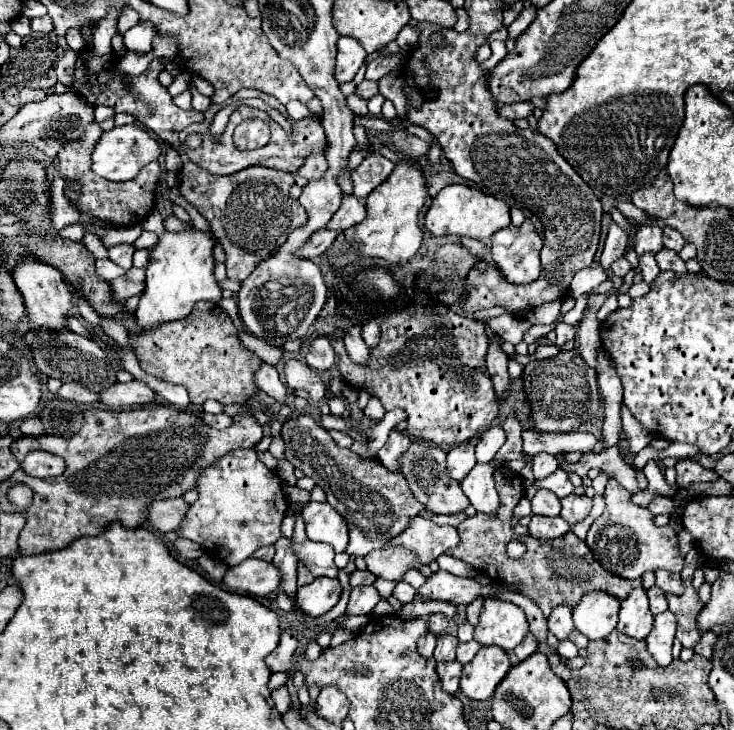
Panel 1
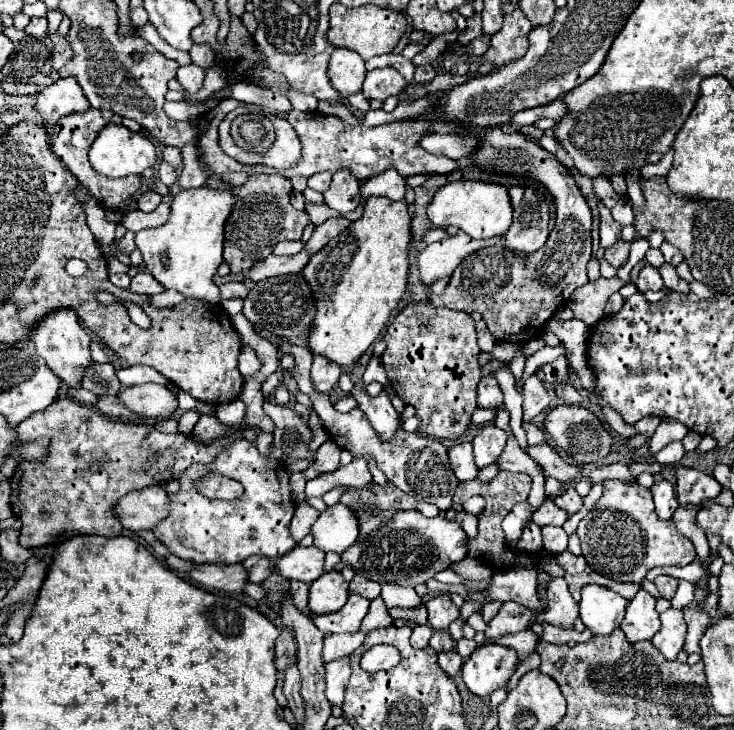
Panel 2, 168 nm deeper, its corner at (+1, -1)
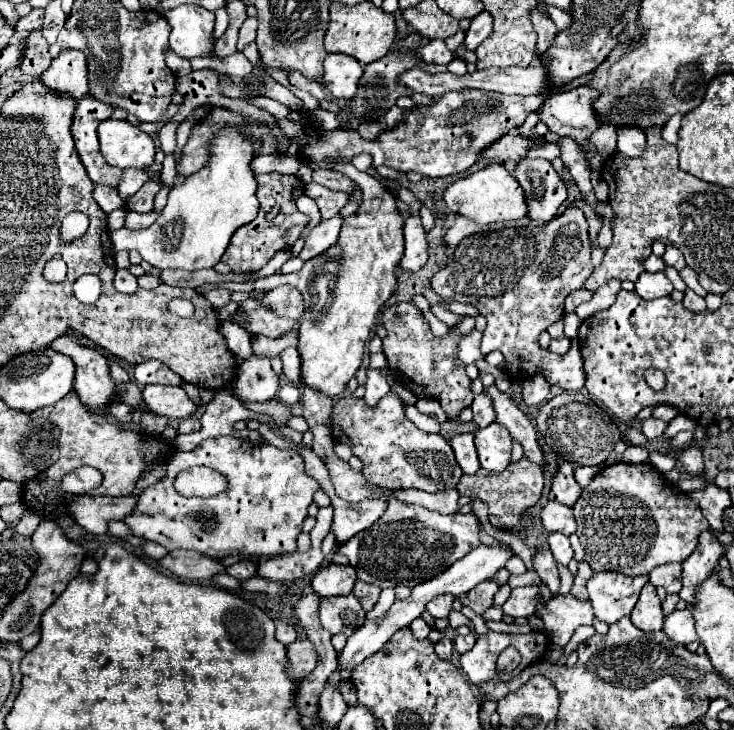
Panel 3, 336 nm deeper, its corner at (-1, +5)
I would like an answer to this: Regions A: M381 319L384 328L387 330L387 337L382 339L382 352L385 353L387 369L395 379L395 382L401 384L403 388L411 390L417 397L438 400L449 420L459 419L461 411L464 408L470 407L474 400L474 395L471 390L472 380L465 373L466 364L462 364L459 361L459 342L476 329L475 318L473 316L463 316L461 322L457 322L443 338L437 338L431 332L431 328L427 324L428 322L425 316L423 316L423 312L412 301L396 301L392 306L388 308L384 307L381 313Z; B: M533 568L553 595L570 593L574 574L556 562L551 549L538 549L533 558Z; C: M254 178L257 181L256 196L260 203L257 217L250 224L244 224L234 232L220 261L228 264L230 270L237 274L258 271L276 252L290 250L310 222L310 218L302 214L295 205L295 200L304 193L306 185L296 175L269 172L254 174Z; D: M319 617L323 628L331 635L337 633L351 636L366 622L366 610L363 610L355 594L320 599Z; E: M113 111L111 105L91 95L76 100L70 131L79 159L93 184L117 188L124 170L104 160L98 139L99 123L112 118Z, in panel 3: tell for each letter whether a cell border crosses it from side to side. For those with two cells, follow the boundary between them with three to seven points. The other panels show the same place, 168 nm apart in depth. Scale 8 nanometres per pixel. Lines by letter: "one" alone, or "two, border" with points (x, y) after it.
A: one
B: two, border (557, 562), (556, 568), (560, 581), (559, 594)
C: one
D: one
E: one

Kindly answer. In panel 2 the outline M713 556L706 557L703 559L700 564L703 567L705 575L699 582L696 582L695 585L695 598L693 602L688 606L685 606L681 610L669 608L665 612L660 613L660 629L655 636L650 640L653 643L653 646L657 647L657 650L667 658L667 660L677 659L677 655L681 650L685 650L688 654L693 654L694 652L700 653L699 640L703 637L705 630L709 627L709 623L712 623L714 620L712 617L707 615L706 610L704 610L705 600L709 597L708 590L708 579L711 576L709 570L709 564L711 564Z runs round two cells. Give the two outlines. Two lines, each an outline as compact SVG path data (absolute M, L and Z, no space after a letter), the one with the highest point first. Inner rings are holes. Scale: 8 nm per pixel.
M710 555L700 562L705 575L699 582L694 584L695 598L693 598L693 602L682 609L688 627L684 644L684 650L688 654L693 654L694 652L700 653L699 640L701 640L705 630L709 627L709 623L712 623L714 620L704 610L705 600L710 594L708 590L708 579L711 576L709 564L711 564L712 560L713 556Z
M669 608L660 613L659 632L650 642L667 660L675 660L679 652L684 649L687 628L683 610Z

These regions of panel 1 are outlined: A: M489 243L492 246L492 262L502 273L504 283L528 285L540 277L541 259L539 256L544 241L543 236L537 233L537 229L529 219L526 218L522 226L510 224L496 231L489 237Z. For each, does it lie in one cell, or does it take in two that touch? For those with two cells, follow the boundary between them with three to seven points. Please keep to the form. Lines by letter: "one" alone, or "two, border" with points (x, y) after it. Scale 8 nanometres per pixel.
A: one

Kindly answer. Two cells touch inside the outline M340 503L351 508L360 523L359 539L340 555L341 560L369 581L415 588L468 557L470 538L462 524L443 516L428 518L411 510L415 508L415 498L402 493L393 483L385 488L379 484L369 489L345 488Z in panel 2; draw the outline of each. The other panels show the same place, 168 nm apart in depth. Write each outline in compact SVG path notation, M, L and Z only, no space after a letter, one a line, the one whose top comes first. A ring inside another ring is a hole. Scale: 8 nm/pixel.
M393 483L385 488L379 484L369 489L345 488L340 503L351 508L359 519L360 537L378 530L395 512L415 508L415 498L402 493Z
M399 510L393 517L390 517L388 522L378 527L378 530L359 537L340 557L343 562L351 565L355 574L369 581L378 582L379 585L393 583L415 588L419 584L425 584L437 572L449 569L456 562L464 561L464 558L468 557L469 539L462 524L457 521L449 520L447 517L443 518L443 516L428 518L415 510Z

